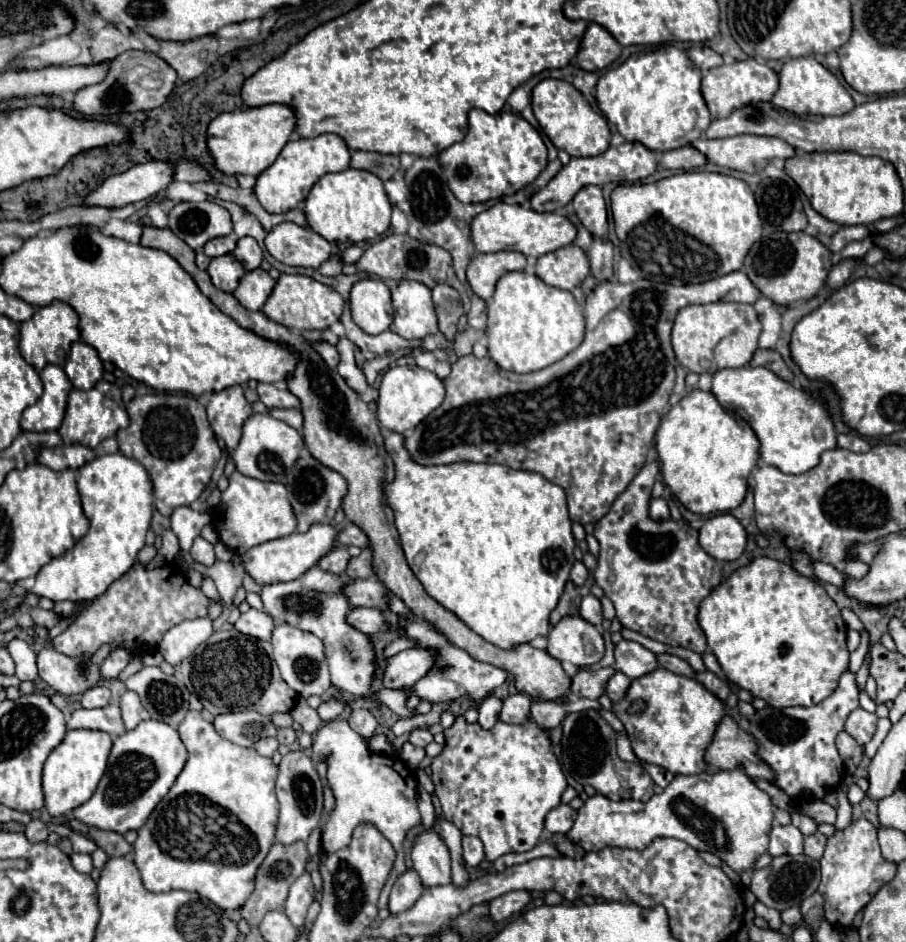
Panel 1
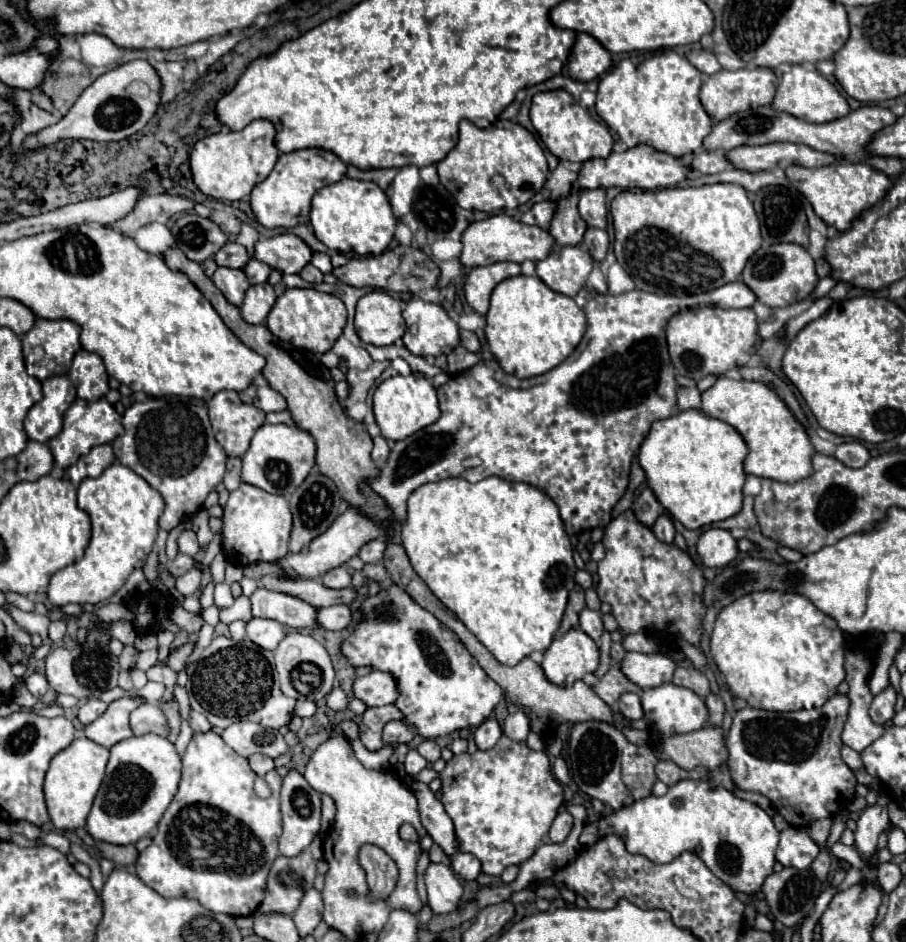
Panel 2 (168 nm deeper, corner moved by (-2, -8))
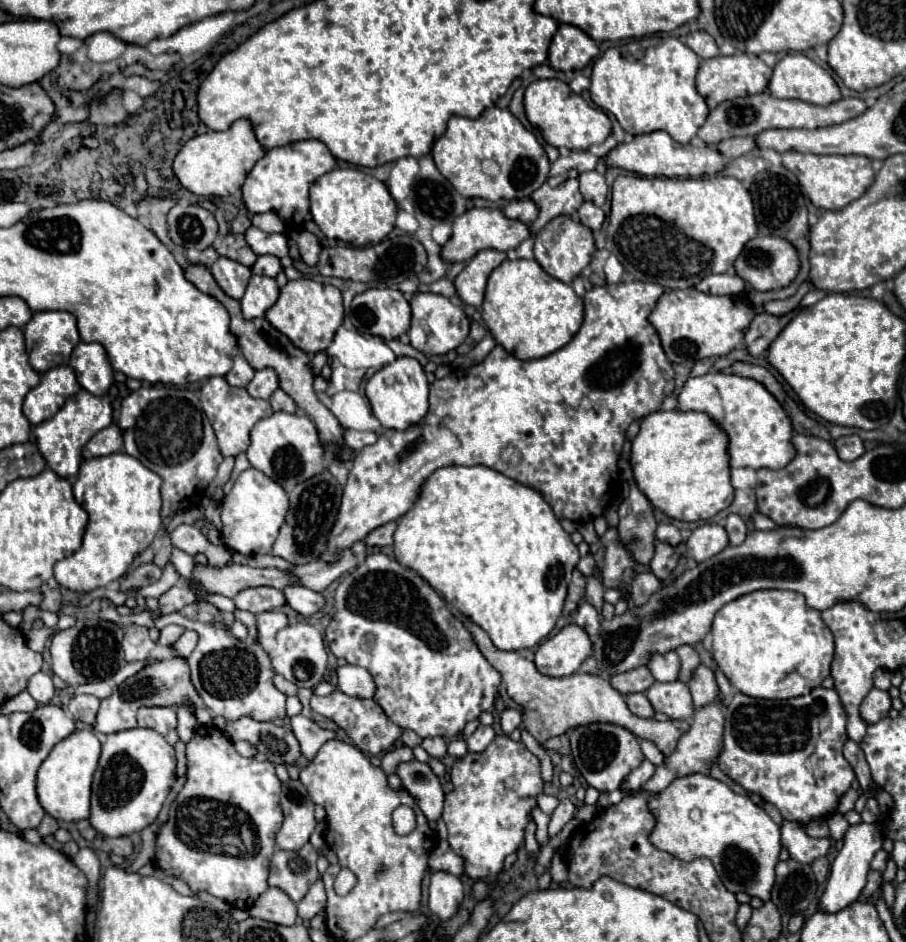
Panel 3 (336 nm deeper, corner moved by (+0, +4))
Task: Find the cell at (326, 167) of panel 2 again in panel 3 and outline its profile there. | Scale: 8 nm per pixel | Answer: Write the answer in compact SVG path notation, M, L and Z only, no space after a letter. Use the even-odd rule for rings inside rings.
M306 139L306 141L296 141L296 143L268 149L264 157L256 161L256 165L252 167L252 171L248 173L242 185L244 205L252 215L272 211L284 223L300 225L310 209L310 201L308 201L310 185L320 175L332 171L334 167L336 167L336 159L328 151L328 147L318 139Z

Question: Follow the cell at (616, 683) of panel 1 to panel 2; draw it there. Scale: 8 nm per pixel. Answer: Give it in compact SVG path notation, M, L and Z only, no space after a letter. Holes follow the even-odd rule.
M624 693L618 701L620 713L628 719L642 719L642 707L640 707L640 697L636 693Z

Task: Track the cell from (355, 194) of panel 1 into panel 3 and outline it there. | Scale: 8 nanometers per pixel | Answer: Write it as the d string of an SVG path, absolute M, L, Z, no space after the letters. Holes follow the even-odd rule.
M332 169L310 187L310 213L320 231L328 239L340 239L356 247L380 243L394 229L396 211L398 205L388 195L388 187L358 169Z

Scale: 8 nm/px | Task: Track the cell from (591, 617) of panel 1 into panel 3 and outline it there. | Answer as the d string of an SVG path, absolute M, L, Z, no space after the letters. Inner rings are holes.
M584 603L584 605L578 607L578 613L576 613L574 623L576 623L578 627L582 627L588 635L594 635L594 633L598 633L598 629L600 629L598 611L596 611L590 603Z

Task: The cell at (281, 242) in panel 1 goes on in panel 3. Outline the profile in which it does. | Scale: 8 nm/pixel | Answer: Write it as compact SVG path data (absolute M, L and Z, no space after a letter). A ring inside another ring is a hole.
M250 227L246 231L246 243L252 247L256 255L276 255L276 257L286 257L288 255L288 241L284 233L264 233L258 227Z

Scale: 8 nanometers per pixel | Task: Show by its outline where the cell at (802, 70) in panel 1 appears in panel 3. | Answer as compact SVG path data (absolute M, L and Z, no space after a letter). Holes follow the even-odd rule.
M788 53L776 63L768 91L772 97L804 99L816 105L840 99L840 89L832 75L802 53Z

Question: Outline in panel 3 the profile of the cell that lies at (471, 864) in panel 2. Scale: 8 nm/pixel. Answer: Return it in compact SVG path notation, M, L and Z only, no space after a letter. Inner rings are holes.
M438 841L434 851L428 857L428 869L430 873L446 871L456 877L462 877L464 873L464 861L448 847L448 841Z

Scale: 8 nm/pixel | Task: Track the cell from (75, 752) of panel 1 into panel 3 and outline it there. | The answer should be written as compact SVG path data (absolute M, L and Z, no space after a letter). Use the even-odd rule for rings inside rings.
M74 731L66 739L62 739L50 755L44 759L44 763L38 769L36 779L36 791L38 801L44 807L48 815L60 821L82 821L90 815L90 785L92 775L96 771L96 763L100 757L100 741L90 731Z

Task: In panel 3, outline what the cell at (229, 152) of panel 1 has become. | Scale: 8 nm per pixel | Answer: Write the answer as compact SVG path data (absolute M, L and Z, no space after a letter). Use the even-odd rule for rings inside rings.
M238 119L226 131L206 131L204 135L190 139L176 155L172 169L182 187L186 187L190 193L202 197L228 197L242 187L246 175L262 155L264 149L252 131L252 125Z

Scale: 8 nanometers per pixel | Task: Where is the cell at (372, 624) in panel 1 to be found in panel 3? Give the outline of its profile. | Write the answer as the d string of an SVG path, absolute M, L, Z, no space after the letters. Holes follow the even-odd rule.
M290 585L284 587L284 597L286 597L286 605L292 607L294 611L298 611L300 615L308 617L314 615L316 611L320 611L320 607L324 605L324 597L316 591L308 591L306 587L300 585Z

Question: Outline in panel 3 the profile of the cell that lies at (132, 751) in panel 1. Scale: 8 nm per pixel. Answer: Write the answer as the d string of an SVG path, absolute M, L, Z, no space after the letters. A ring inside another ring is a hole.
M136 727L108 735L92 781L92 827L106 837L122 837L142 831L158 817L174 781L174 747L168 745L160 733Z

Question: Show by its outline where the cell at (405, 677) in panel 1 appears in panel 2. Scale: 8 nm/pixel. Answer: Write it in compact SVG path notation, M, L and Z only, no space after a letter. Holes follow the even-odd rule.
M372 671L366 677L354 681L354 697L362 699L368 707L380 707L398 699L398 685L394 675L384 671Z

